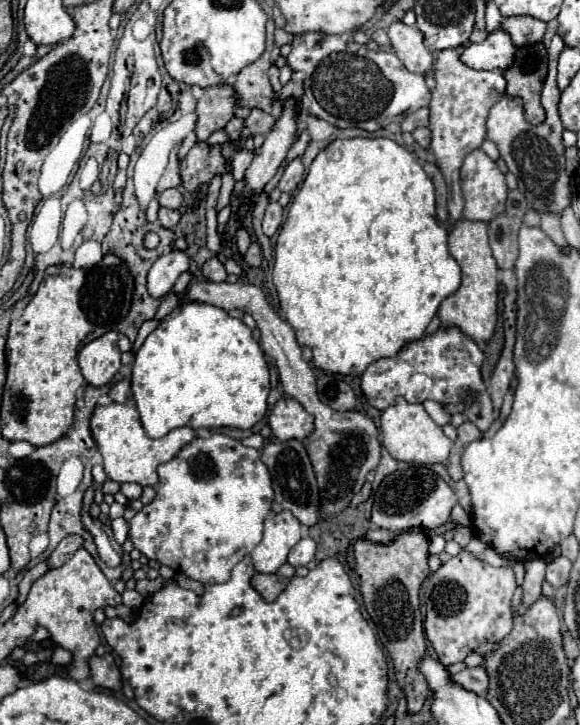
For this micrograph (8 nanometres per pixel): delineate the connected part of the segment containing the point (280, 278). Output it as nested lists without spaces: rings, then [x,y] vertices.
[[[390,138],[334,140],[314,158],[308,170],[308,176],[304,178],[300,190],[290,202],[288,216],[278,230],[272,276],[274,276],[274,286],[278,290],[280,308],[286,320],[292,324],[298,344],[312,348],[314,366],[332,374],[362,374],[372,362],[380,358],[396,356],[406,342],[412,342],[424,336],[424,330],[434,318],[434,314],[438,312],[440,302],[452,292],[456,292],[460,286],[460,266],[448,252],[448,230],[444,228],[442,222],[436,220],[432,180],[426,176],[426,172],[422,170],[414,154],[410,154],[406,148],[402,148]]]

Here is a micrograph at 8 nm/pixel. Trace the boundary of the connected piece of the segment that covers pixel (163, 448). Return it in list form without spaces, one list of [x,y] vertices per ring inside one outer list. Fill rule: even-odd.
[[[112,402],[108,406],[96,406],[96,410],[92,412],[92,418],[90,418],[90,430],[92,430],[92,436],[96,440],[100,454],[104,458],[106,476],[120,484],[136,482],[140,486],[156,486],[158,484],[156,466],[172,460],[182,446],[186,446],[188,442],[192,442],[196,438],[194,430],[184,426],[184,428],[176,428],[176,430],[168,432],[160,440],[152,440],[146,436],[144,428],[140,424],[138,410],[130,404],[118,404],[118,402]]]

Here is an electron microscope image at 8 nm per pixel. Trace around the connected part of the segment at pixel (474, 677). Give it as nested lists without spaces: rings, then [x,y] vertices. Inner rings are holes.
[[[482,666],[478,668],[464,668],[458,674],[452,674],[452,682],[462,686],[464,690],[470,690],[474,694],[486,694],[488,690],[488,674]]]

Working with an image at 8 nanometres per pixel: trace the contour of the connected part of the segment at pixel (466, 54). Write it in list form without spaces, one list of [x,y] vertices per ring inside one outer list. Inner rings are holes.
[[[504,30],[488,34],[480,44],[466,42],[460,60],[476,70],[506,70],[514,58],[514,44]]]

